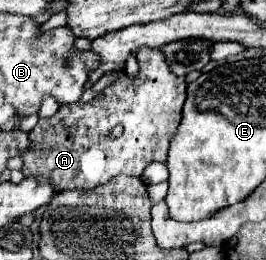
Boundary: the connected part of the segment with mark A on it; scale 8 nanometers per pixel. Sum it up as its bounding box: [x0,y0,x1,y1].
[22,47,186,193]

